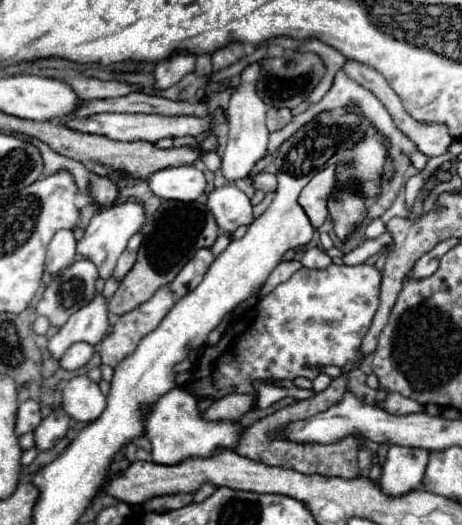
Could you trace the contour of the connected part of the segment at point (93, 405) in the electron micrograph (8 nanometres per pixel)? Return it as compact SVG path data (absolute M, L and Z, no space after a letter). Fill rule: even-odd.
M75 376L63 390L61 406L71 418L87 424L101 416L107 400L105 394L99 390L99 384L89 380L89 376Z

